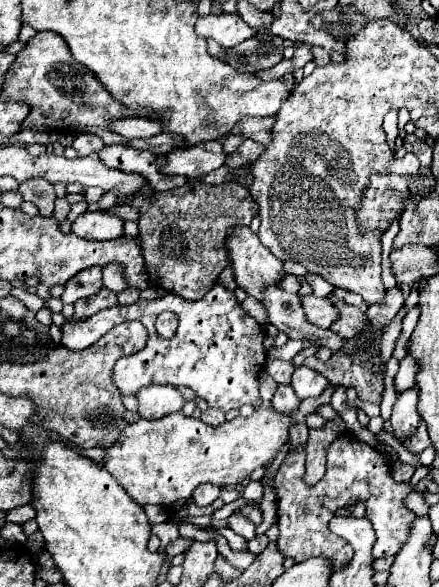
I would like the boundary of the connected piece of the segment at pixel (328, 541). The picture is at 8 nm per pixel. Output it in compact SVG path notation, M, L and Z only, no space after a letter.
M343 433L339 435L329 447L327 447L327 473L325 477L313 485L313 487L307 487L303 483L303 477L305 474L305 447L299 447L295 451L289 451L287 457L283 459L283 463L279 465L275 477L273 477L273 491L277 495L277 525L279 525L279 539L277 539L277 547L281 551L283 557L291 557L295 559L297 563L299 561L305 561L309 557L329 557L333 559L335 563L335 571L339 567L343 567L343 563L349 563L351 561L351 546L345 541L345 539L333 535L329 531L329 519L332 519L337 509L341 507L347 507L351 505L351 501L365 501L367 503L367 519L373 523L373 529L377 533L377 543L373 547L373 555L375 559L377 557L387 557L387 555L395 555L395 551L399 551L399 547L403 545L403 539L407 537L407 531L411 527L411 519L415 519L415 513L409 511L405 505L403 505L403 497L407 493L411 493L411 487L407 483L395 483L391 479L391 473L389 473L389 465L387 461L383 459L383 455L361 443L359 439Z

